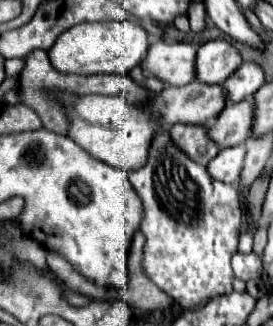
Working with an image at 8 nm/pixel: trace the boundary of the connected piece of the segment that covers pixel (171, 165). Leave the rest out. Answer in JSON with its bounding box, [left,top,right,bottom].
[129,130,241,310]

